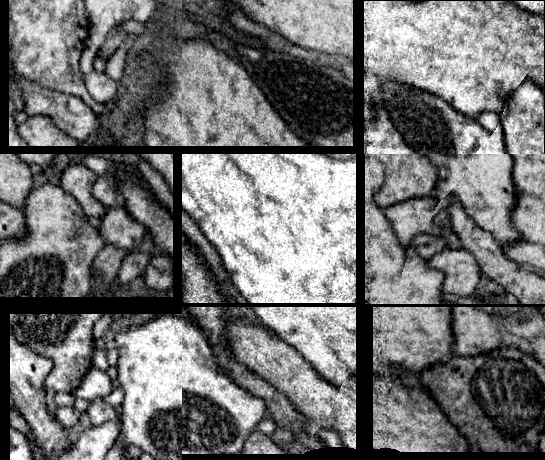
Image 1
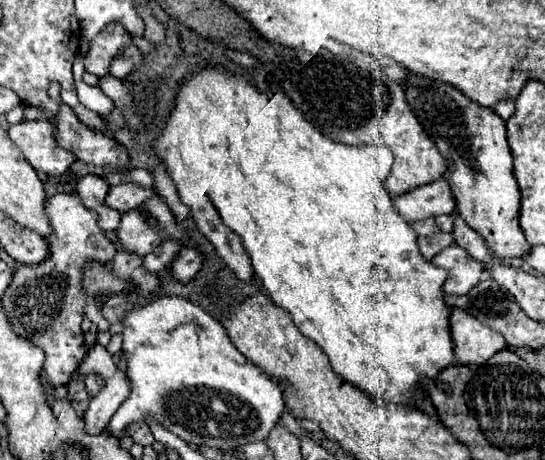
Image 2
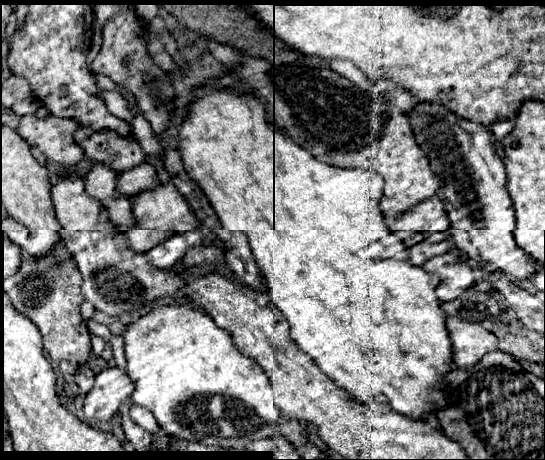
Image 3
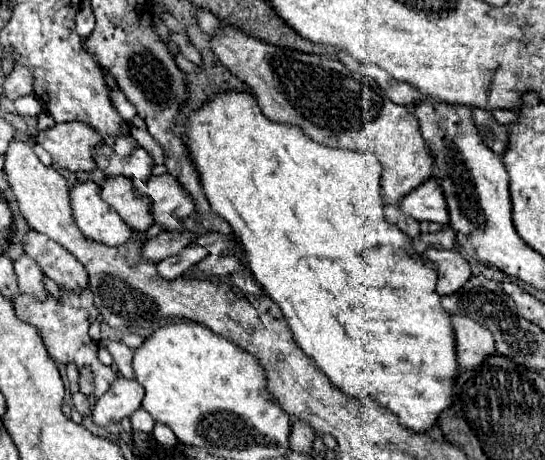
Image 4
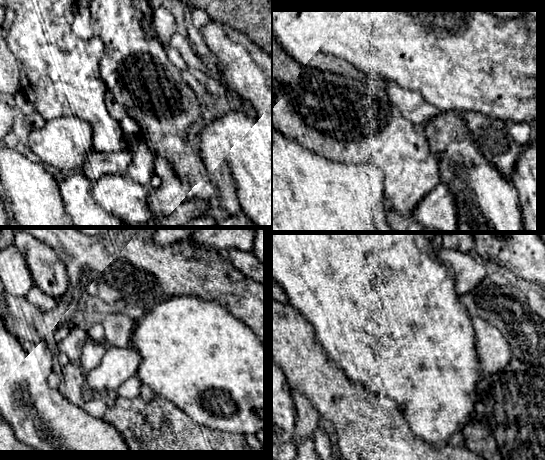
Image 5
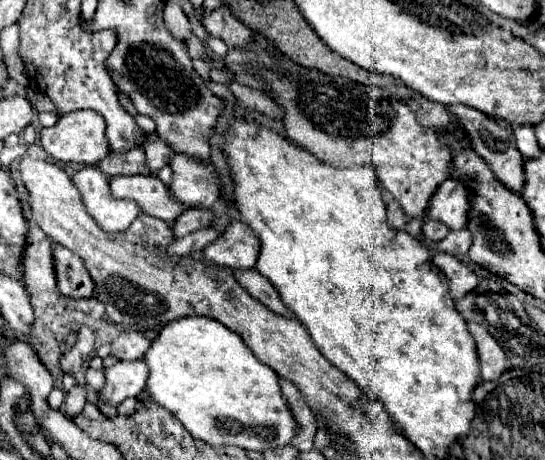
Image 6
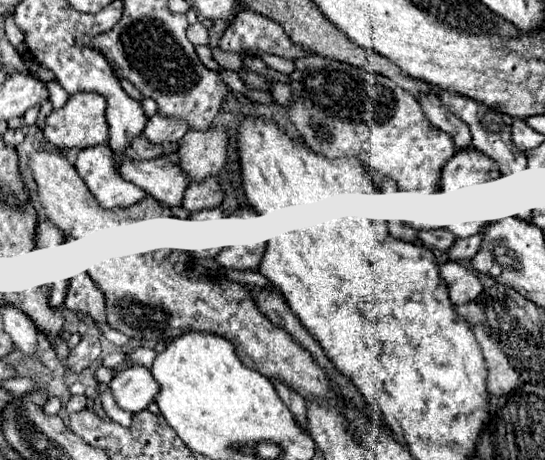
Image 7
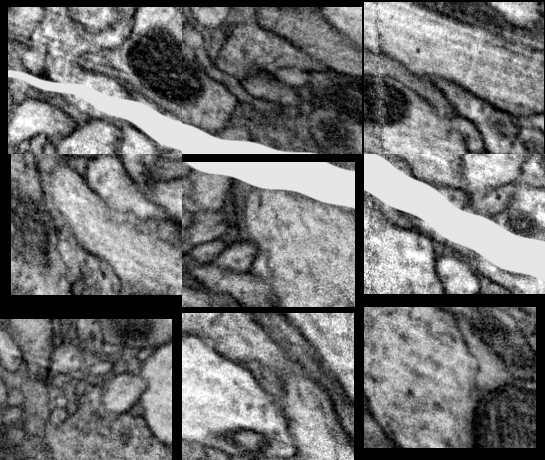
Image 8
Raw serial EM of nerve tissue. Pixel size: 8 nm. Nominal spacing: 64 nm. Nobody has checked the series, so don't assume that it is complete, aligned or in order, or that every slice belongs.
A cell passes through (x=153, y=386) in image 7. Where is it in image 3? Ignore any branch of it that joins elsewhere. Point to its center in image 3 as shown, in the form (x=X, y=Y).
(x=112, y=387)

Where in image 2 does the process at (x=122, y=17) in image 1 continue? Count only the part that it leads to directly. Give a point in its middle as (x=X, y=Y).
(x=97, y=5)

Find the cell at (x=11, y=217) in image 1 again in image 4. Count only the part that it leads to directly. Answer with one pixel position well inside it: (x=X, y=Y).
(x=59, y=265)

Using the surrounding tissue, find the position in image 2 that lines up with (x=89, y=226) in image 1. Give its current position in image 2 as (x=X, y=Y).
(x=97, y=238)

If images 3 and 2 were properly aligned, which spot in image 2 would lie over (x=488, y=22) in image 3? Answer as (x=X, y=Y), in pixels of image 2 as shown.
(x=492, y=10)

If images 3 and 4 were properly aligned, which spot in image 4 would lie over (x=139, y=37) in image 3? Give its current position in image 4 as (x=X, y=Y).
(x=133, y=21)

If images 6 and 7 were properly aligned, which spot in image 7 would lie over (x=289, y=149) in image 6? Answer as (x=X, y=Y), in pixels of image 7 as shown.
(x=286, y=131)

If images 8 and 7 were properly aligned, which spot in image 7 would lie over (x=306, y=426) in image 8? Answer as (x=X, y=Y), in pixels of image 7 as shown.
(x=322, y=428)

